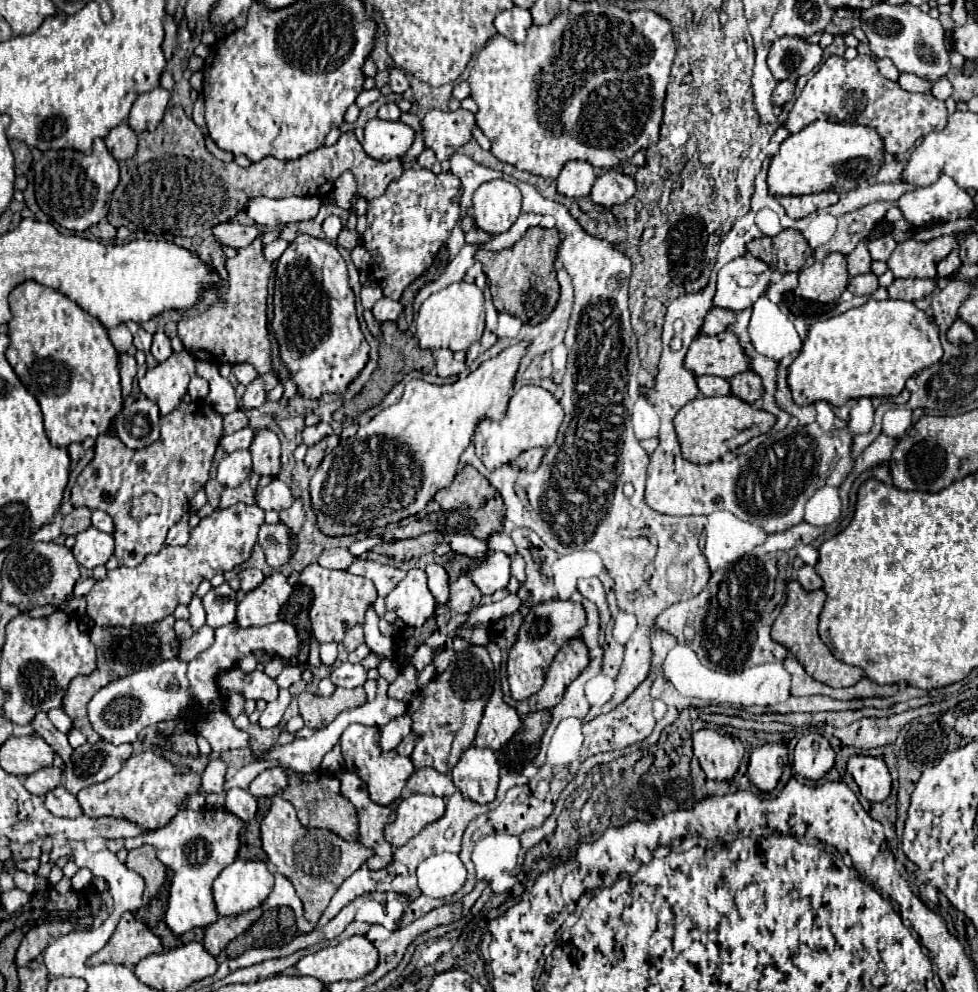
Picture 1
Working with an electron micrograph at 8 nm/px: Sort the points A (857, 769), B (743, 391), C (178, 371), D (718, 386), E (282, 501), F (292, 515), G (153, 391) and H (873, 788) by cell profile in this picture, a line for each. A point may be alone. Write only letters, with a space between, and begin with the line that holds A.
A H
B
C G
D
E
F

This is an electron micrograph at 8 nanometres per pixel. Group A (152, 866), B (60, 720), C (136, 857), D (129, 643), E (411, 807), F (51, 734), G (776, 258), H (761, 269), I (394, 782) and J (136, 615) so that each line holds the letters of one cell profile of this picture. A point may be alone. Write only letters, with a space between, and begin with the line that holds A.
A C
B
D
E
F
G
H
I
J

